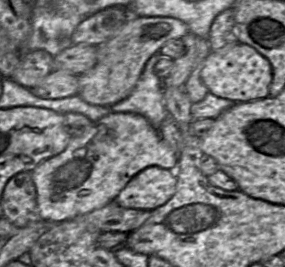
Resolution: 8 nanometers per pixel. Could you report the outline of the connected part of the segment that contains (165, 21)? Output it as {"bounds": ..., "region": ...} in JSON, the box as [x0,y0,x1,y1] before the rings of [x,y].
{"bounds":[78,17,190,107],"region":[[[129,17],[116,34],[97,46],[96,64],[82,75],[79,75],[78,95],[87,103],[111,107],[128,97],[135,88],[146,63],[161,47],[171,39],[181,39],[190,32],[187,25],[170,17]]]}

